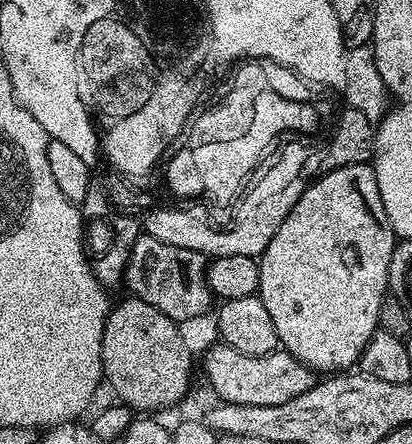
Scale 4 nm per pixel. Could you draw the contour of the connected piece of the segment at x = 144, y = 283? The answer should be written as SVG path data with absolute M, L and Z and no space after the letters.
M148 235L139 236L134 243L127 270L127 285L133 288L130 289L132 296L143 299L143 303L151 303L151 307L163 311L163 315L178 323L193 321L215 305L213 292L209 289L205 254L187 247L171 247L171 243L163 243Z

